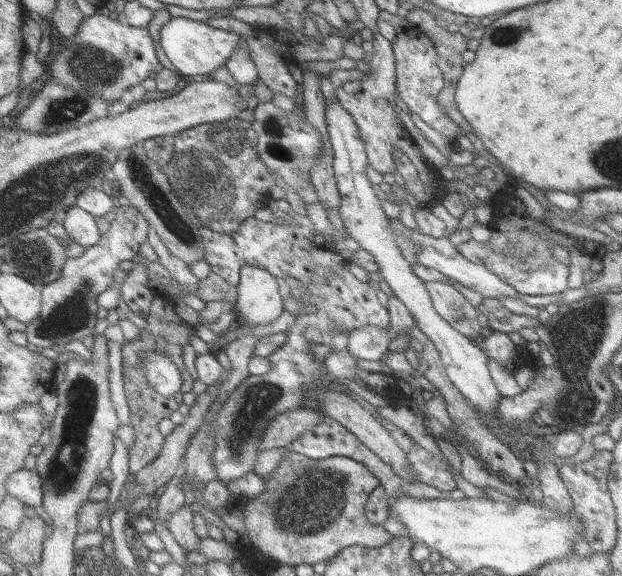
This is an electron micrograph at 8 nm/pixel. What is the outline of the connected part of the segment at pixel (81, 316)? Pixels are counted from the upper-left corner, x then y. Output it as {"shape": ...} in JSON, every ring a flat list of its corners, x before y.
{"shape":[[129,204,116,206,114,221,101,234,96,245,84,247,78,257,68,257,58,279,41,288,41,311,36,319,27,324,25,334,27,347,37,353,42,348,66,345,71,340,81,340,95,333,96,298,115,282,114,270,122,264,131,263,148,237,148,222,136,208]]}

